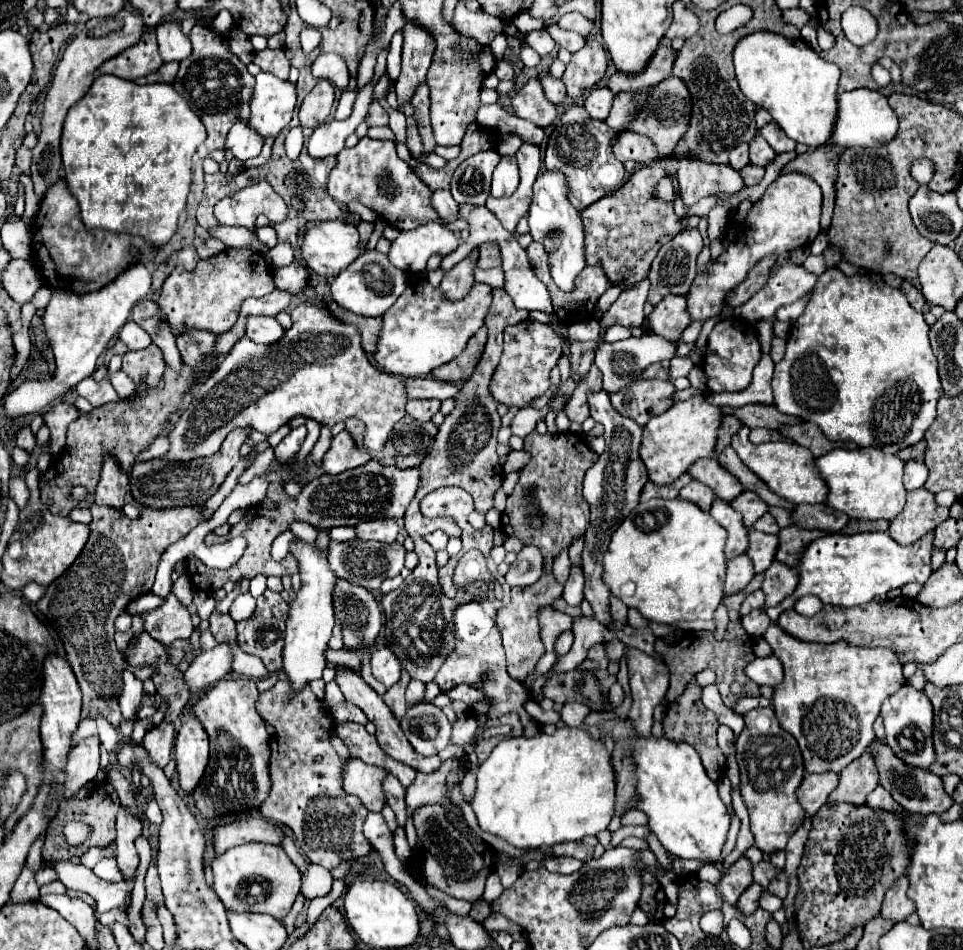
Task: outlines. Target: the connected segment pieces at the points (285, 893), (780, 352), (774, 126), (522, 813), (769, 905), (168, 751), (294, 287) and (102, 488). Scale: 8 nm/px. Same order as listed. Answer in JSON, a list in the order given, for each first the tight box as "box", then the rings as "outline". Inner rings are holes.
[{"box":[212,843,300,919],"outline":[[[246,843],[232,847],[212,861],[212,889],[228,911],[236,913],[268,913],[274,919],[284,919],[300,893],[300,871],[290,861],[280,845]]]},{"box":[770,337,786,363],"outline":[[[774,337],[774,339],[772,339],[770,350],[770,357],[772,357],[772,361],[774,361],[774,363],[782,361],[782,357],[784,357],[784,349],[786,349],[786,341],[784,341],[784,339]]]},{"box":[760,121,796,153],"outline":[[[770,121],[766,127],[760,129],[760,133],[764,135],[764,139],[770,143],[770,147],[776,151],[776,153],[782,153],[782,151],[794,151],[796,143],[786,137],[786,133],[778,127],[778,123]]]},{"box":[472,727,616,849],"outline":[[[560,727],[554,735],[538,733],[534,737],[502,739],[490,757],[478,769],[478,787],[472,809],[480,829],[506,839],[514,847],[538,849],[562,841],[578,841],[586,835],[598,835],[614,817],[616,777],[612,755],[600,739],[590,737],[582,727]]]},{"box":[760,891,782,913],"outline":[[[766,891],[766,895],[762,895],[762,899],[760,899],[760,907],[768,913],[776,913],[782,907],[782,899],[778,899]]]},{"box":[142,723,174,769],"outline":[[[160,723],[158,727],[150,729],[144,739],[142,739],[142,747],[146,749],[148,757],[160,767],[164,769],[172,757],[172,749],[174,749],[174,725],[172,723]]]},{"box":[274,261,308,295],"outline":[[[292,261],[286,267],[280,267],[274,271],[274,281],[280,291],[286,291],[290,295],[300,295],[308,287],[308,269],[300,261]]]},{"box":[96,459,128,509],"outline":[[[106,459],[102,479],[96,487],[96,503],[120,509],[124,507],[126,493],[128,493],[128,475],[124,471],[118,471],[118,465],[112,459]]]}]

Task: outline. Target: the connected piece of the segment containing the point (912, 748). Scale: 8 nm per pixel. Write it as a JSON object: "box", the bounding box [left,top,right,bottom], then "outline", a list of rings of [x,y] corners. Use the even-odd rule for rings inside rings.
{"box":[880,685,934,769],"outline":[[[902,685],[894,695],[890,695],[882,703],[880,711],[884,719],[884,731],[886,731],[886,743],[892,747],[892,751],[906,763],[922,769],[930,769],[930,763],[934,763],[934,743],[932,743],[932,703],[926,697],[924,691],[914,689],[912,685]]]}

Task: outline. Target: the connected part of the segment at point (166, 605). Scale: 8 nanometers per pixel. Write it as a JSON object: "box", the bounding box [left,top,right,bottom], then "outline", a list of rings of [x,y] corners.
{"box":[142,593,194,663],"outline":[[[168,593],[168,597],[164,597],[164,603],[158,609],[142,613],[142,621],[144,629],[166,647],[172,663],[178,663],[184,653],[174,649],[172,643],[176,639],[190,639],[194,631],[188,609],[172,593]]]}

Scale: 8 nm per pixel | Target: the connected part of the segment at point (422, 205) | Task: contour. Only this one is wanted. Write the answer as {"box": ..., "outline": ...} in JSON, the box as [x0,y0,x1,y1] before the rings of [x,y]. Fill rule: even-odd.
{"box":[328,137,440,231],"outline":[[[362,137],[356,147],[340,151],[338,163],[328,177],[328,193],[340,203],[350,203],[354,199],[362,201],[366,207],[376,211],[384,223],[390,223],[398,231],[412,231],[422,223],[440,221],[430,203],[432,191],[414,169],[396,155],[394,141]]]}

